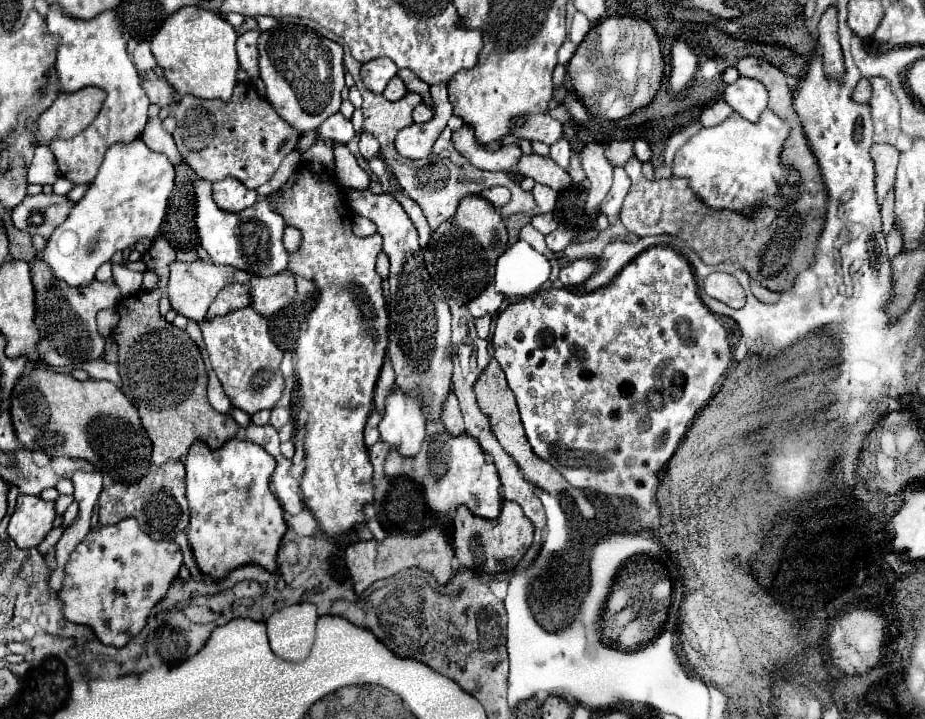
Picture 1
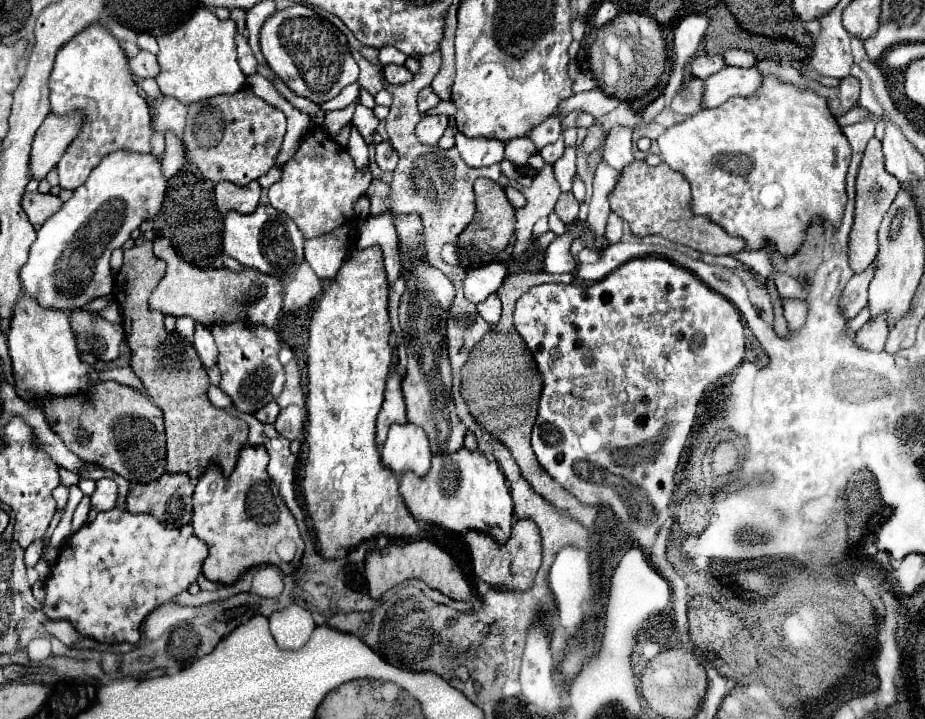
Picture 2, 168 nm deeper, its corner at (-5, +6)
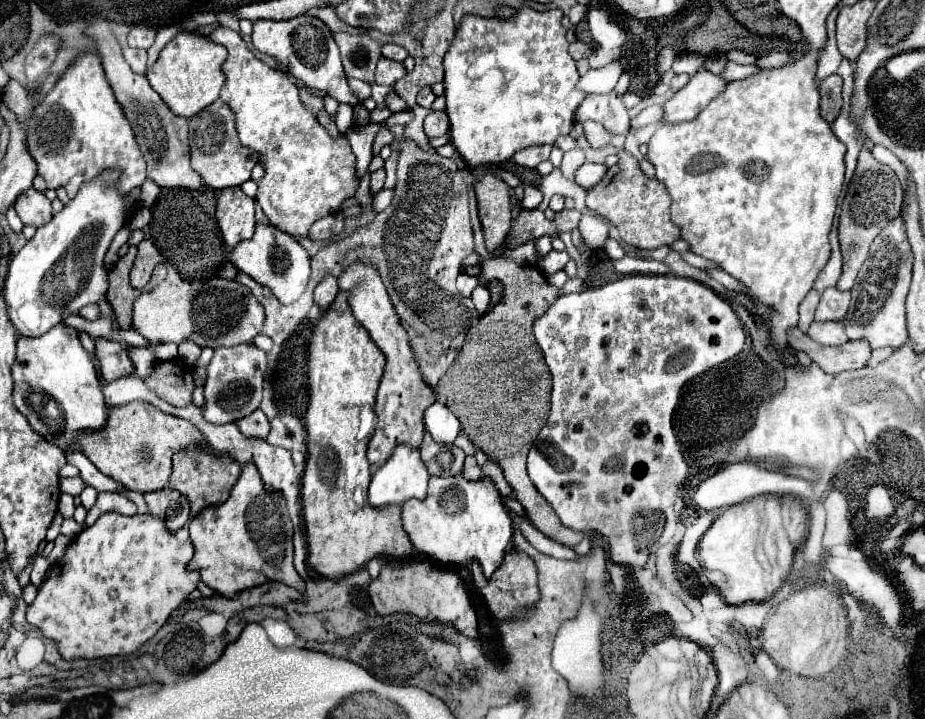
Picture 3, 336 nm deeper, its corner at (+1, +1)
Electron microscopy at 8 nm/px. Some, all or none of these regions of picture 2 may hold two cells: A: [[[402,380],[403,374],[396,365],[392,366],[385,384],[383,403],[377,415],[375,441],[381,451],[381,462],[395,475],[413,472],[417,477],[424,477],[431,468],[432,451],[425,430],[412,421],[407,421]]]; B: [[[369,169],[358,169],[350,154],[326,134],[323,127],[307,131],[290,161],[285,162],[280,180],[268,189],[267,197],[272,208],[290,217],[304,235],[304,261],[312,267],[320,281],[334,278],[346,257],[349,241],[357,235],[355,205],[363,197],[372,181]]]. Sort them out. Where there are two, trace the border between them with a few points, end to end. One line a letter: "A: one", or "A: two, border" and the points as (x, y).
A: two, border (406, 421), (394, 422), (388, 427), (384, 442), (380, 448)
B: two, border (353, 224), (342, 226), (332, 233), (305, 239)

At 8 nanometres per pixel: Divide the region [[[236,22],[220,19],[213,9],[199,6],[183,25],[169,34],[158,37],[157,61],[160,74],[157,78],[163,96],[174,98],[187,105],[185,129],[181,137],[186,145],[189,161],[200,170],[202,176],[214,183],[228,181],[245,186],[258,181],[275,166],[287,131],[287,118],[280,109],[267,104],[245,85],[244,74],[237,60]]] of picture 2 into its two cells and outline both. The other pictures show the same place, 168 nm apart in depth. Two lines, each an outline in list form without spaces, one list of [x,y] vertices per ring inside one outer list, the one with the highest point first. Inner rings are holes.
[[[199,6],[183,25],[169,34],[158,37],[157,61],[160,74],[157,78],[163,96],[189,105],[218,95],[230,95],[245,85],[244,74],[237,60],[236,22],[220,19],[213,9]]]
[[[243,85],[233,94],[213,96],[187,105],[187,118],[181,139],[186,145],[189,161],[194,163],[205,179],[214,183],[228,181],[237,186],[245,186],[253,180],[258,181],[275,166],[286,131],[286,115],[255,95],[248,85]]]

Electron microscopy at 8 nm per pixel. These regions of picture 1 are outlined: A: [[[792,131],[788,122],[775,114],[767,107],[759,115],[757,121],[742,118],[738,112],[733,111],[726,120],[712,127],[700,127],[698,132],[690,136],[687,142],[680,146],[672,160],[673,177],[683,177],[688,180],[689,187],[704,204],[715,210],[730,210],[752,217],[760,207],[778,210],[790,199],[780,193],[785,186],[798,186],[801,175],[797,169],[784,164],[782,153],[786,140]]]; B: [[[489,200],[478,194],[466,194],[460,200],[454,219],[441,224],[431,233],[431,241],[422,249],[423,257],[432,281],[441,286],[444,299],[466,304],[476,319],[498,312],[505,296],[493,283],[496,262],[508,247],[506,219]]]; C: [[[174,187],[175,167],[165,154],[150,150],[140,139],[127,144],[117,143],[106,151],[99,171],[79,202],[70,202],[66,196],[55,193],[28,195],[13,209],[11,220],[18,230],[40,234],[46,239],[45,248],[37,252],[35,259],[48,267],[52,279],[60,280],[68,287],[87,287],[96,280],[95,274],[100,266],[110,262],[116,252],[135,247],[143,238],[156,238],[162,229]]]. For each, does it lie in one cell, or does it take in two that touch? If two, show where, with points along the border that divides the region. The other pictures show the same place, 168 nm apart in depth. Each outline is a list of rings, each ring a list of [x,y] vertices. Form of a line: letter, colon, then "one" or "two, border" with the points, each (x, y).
A: one
B: two, border (492, 282), (470, 299), (467, 304)
C: two, border (74, 203), (65, 219), (45, 238)

